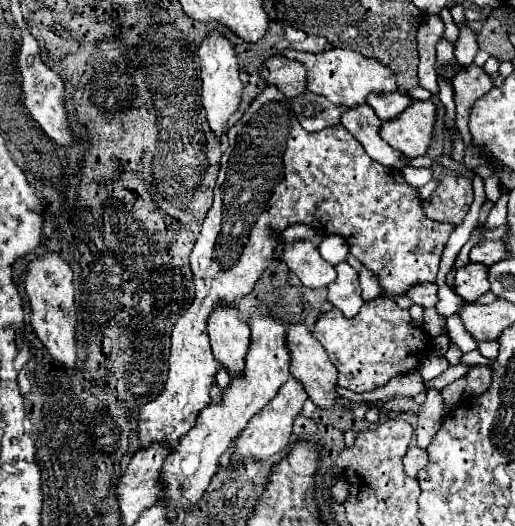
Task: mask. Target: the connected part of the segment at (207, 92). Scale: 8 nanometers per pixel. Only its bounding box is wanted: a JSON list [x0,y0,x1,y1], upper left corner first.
[197,32,243,136]

